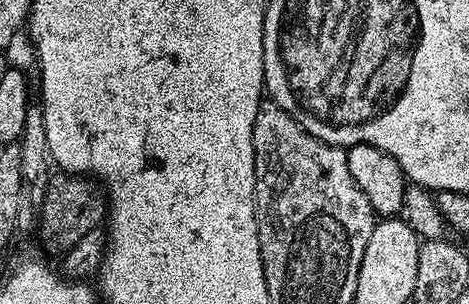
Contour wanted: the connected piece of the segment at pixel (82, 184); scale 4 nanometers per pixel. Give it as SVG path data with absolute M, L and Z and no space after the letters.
M58 171L46 185L36 229L42 232L43 243L52 252L64 255L69 249L76 247L76 243L80 243L80 239L84 239L88 231L99 228L107 213L108 198L93 180L82 175Z

